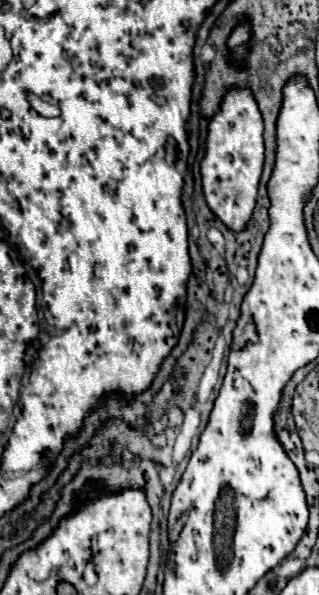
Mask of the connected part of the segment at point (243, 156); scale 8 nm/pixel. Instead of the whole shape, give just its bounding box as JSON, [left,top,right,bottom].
[202,89,264,231]

